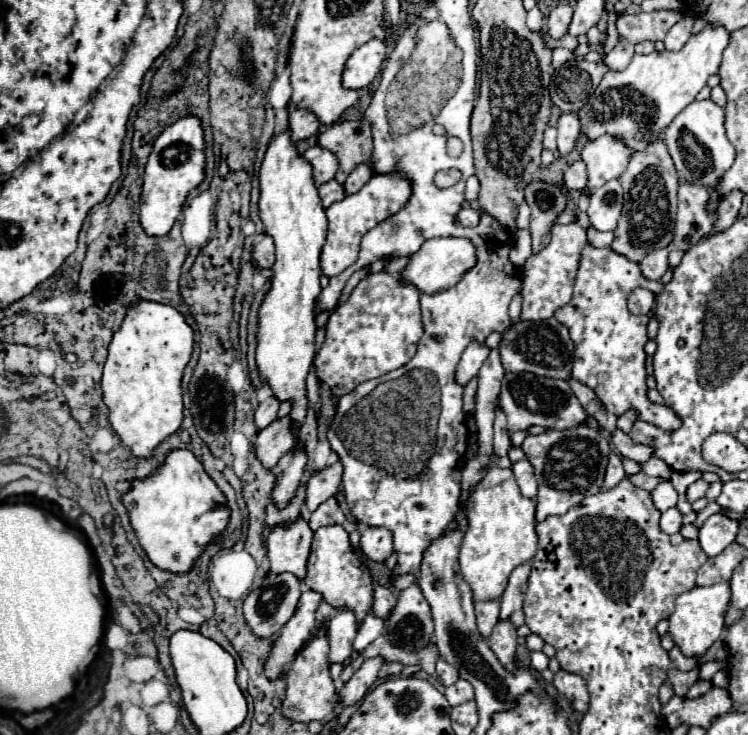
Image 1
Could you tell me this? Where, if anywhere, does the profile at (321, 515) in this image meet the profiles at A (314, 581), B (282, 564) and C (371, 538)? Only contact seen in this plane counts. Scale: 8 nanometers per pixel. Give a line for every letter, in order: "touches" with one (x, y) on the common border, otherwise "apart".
A: touches (326, 525)
B: touches (310, 527)
C: apart

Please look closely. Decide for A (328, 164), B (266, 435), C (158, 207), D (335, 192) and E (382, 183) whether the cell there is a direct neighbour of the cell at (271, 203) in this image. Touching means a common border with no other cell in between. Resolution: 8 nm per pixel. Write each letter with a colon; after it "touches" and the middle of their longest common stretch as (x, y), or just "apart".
A: touches (312, 168)
B: touches (294, 422)
C: apart
D: touches (320, 198)
E: touches (323, 242)

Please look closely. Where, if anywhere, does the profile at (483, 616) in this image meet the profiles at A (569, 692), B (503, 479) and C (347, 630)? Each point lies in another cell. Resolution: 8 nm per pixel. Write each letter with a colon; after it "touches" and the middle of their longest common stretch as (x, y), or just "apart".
A: apart
B: touches (486, 599)
C: apart

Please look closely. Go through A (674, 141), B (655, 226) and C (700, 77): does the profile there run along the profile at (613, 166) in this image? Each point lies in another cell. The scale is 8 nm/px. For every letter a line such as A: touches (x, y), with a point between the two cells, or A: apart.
A: apart
B: touches (626, 166)
C: touches (614, 135)

